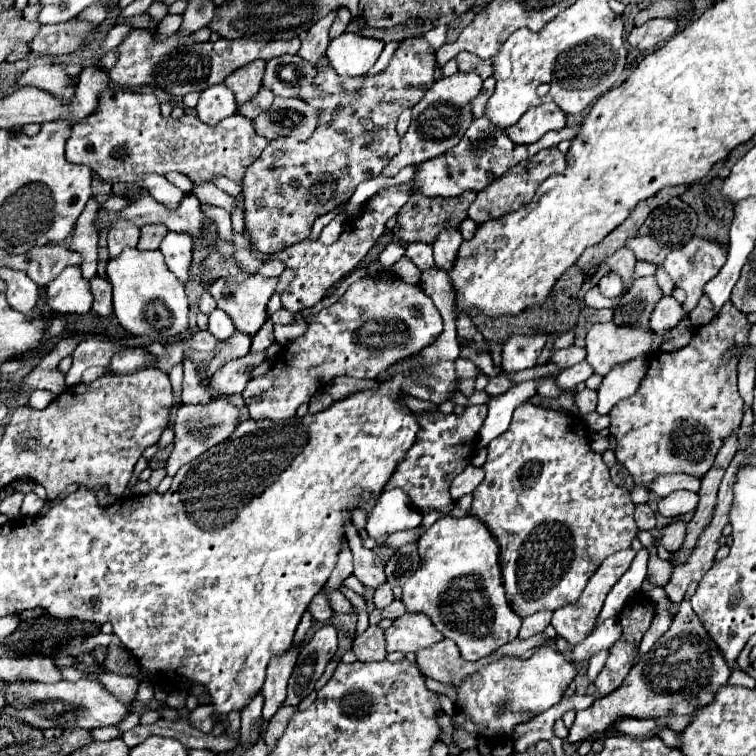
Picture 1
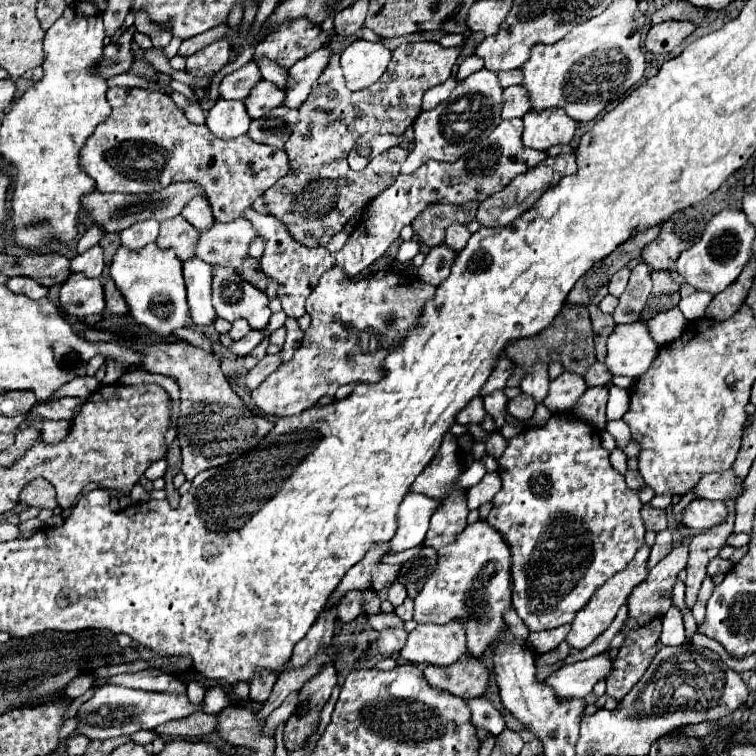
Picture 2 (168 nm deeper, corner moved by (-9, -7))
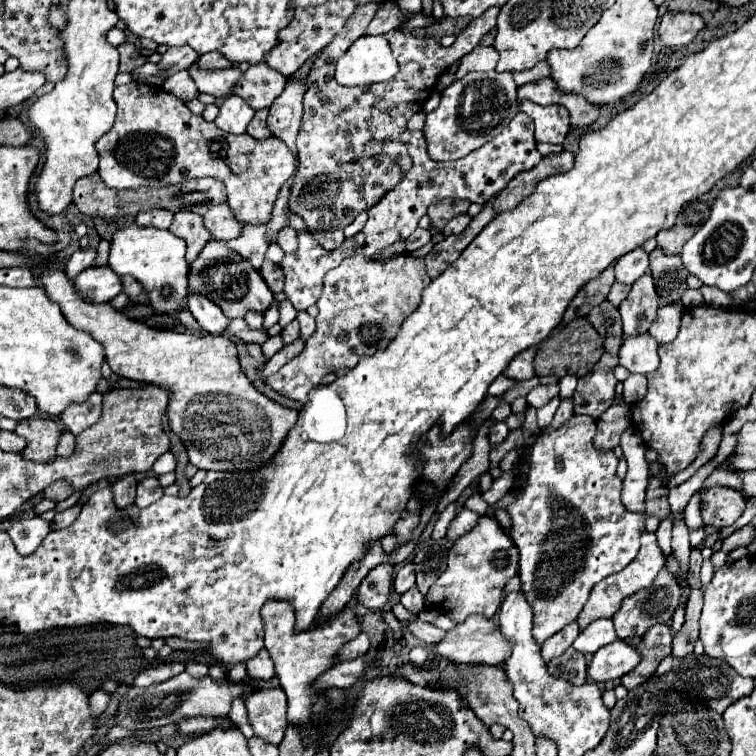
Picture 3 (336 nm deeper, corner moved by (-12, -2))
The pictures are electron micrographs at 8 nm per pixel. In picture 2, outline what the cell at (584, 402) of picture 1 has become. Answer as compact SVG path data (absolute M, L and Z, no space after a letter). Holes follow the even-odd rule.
M591 387L587 389L577 405L573 407L573 413L589 423L595 429L605 429L607 417L605 417L605 405L607 405L607 387Z

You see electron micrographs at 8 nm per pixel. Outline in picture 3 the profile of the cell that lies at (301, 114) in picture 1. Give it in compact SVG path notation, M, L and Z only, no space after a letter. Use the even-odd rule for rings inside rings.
M260 110L256 112L256 116L252 118L252 122L248 124L248 134L252 138L258 138L258 140L264 140L264 138L270 138L270 130L266 128L266 118L268 118L268 110Z

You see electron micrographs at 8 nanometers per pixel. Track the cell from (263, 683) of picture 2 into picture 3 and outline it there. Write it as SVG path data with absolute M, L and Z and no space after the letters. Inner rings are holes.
M262 648L256 654L256 658L248 660L246 668L248 668L248 676L256 678L256 680L270 680L274 676L274 664L272 664L272 658L266 648Z

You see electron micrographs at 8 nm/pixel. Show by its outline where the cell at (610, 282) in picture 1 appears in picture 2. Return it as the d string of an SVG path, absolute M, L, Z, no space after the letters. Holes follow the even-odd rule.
M629 267L619 269L619 271L611 277L611 281L609 281L609 293L611 293L613 297L621 297L623 291L625 291L625 287L627 287L627 279L629 279Z

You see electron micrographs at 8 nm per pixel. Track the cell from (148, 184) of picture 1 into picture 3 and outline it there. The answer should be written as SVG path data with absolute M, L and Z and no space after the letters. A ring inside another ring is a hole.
M228 204L212 206L204 216L204 224L214 240L232 240L242 232L242 224L236 222Z

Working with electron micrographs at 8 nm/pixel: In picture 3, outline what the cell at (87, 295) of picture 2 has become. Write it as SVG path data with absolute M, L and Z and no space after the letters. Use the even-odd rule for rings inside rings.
M94 266L74 278L76 290L90 302L110 302L122 292L122 280L110 266Z

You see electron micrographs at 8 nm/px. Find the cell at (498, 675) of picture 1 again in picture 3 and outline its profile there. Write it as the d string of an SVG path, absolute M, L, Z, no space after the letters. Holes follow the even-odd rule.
M614 640L608 646L602 646L588 666L588 678L592 682L608 682L614 678L622 678L630 670L634 670L640 662L640 652L626 644L624 640Z

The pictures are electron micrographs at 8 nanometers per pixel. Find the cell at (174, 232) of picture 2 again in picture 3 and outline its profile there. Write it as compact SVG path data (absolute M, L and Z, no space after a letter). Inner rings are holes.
M186 210L178 212L174 216L174 222L168 230L174 236L180 236L180 238L186 240L186 244L188 244L186 260L188 262L192 262L200 254L200 250L206 246L206 242L212 238L210 232L204 226L204 220L198 214L192 214L192 212L186 212Z

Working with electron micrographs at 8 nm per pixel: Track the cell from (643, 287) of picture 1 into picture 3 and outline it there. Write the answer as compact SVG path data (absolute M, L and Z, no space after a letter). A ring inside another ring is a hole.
M656 248L650 254L650 274L654 278L660 298L680 300L682 294L688 290L688 270L684 268L680 254L668 256L660 248Z

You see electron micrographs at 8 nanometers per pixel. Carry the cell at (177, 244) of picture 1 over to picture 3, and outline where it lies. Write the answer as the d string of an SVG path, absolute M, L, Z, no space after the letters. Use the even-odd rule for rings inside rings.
M190 292L188 294L188 308L190 308L192 316L198 320L198 324L210 334L222 334L230 324L230 318L226 318L222 314L222 310L202 294Z

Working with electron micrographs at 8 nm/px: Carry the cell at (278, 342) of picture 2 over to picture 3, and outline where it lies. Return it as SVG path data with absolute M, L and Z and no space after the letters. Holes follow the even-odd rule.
M292 320L292 322L282 330L282 338L284 338L284 342L286 342L286 344L290 344L290 342L294 342L298 336L300 336L298 320Z

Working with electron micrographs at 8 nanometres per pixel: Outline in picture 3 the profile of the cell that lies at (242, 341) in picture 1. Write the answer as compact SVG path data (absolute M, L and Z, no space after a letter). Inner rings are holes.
M276 334L276 336L268 338L268 340L266 340L266 344L262 344L262 352L264 352L264 356L272 358L272 356L282 348L282 346L284 346L284 340L282 340L282 336L280 336L280 334Z

